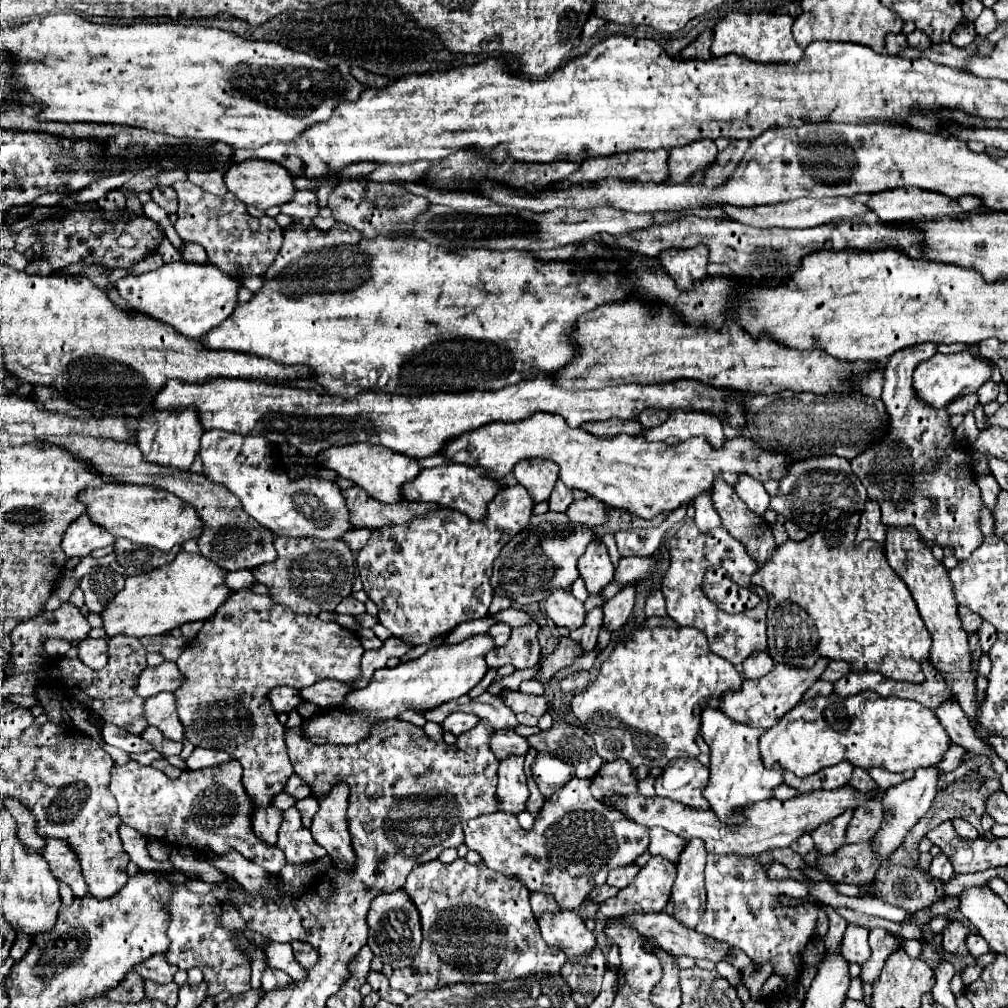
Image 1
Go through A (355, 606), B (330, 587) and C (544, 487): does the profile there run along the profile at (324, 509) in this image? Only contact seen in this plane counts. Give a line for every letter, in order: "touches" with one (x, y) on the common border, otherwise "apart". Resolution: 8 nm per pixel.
A: apart
B: touches (307, 536)
C: apart

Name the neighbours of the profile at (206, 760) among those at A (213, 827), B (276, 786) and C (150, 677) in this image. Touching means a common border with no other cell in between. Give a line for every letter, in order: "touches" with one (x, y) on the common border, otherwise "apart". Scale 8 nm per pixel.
A: touches (210, 766)
B: touches (216, 749)
C: apart

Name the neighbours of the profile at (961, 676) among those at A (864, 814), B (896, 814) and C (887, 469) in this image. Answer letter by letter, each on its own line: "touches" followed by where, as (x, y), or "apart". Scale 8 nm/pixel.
A: apart
B: apart
C: touches (914, 531)

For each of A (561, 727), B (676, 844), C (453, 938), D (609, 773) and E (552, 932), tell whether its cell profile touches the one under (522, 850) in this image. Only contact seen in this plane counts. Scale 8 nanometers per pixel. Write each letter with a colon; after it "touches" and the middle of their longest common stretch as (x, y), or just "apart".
A: touches (583, 777)
B: touches (648, 838)
C: touches (507, 875)
D: touches (592, 794)
E: touches (567, 910)

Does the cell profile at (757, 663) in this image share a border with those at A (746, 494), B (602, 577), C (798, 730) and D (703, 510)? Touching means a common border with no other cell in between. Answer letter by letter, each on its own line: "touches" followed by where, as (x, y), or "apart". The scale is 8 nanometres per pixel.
A: apart
B: apart
C: apart
D: apart

